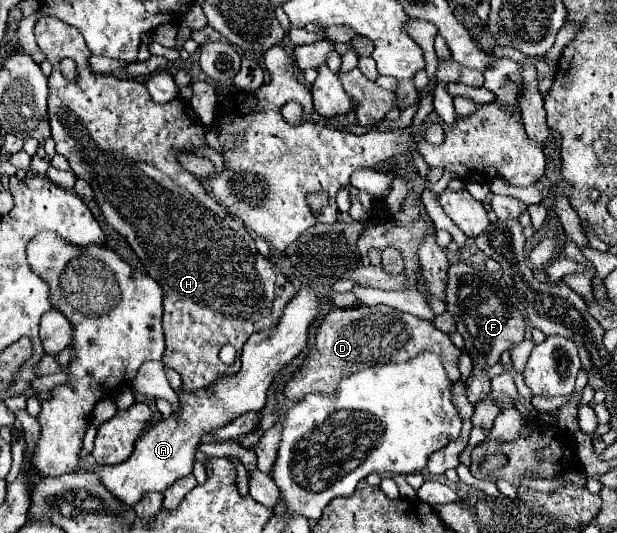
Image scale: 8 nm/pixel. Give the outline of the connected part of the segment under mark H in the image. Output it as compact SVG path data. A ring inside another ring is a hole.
M42 18L36 24L36 42L54 68L48 78L48 112L56 152L68 160L76 178L90 182L106 222L128 242L128 246L144 264L146 272L158 280L164 290L164 364L182 376L186 390L206 388L218 376L234 374L240 370L240 360L236 360L232 366L220 362L220 348L230 344L240 356L244 342L254 332L276 326L280 312L284 312L284 304L282 308L274 308L278 276L276 265L256 250L246 226L240 220L230 218L230 214L208 194L204 184L186 172L178 162L178 154L190 154L196 148L206 146L206 126L188 106L188 102L184 110L182 98L158 104L152 100L142 82L92 72L88 66L90 52L84 44L84 38L76 28L62 24L58 18ZM64 58L72 58L78 64L80 80L74 84L60 74L60 60Z

